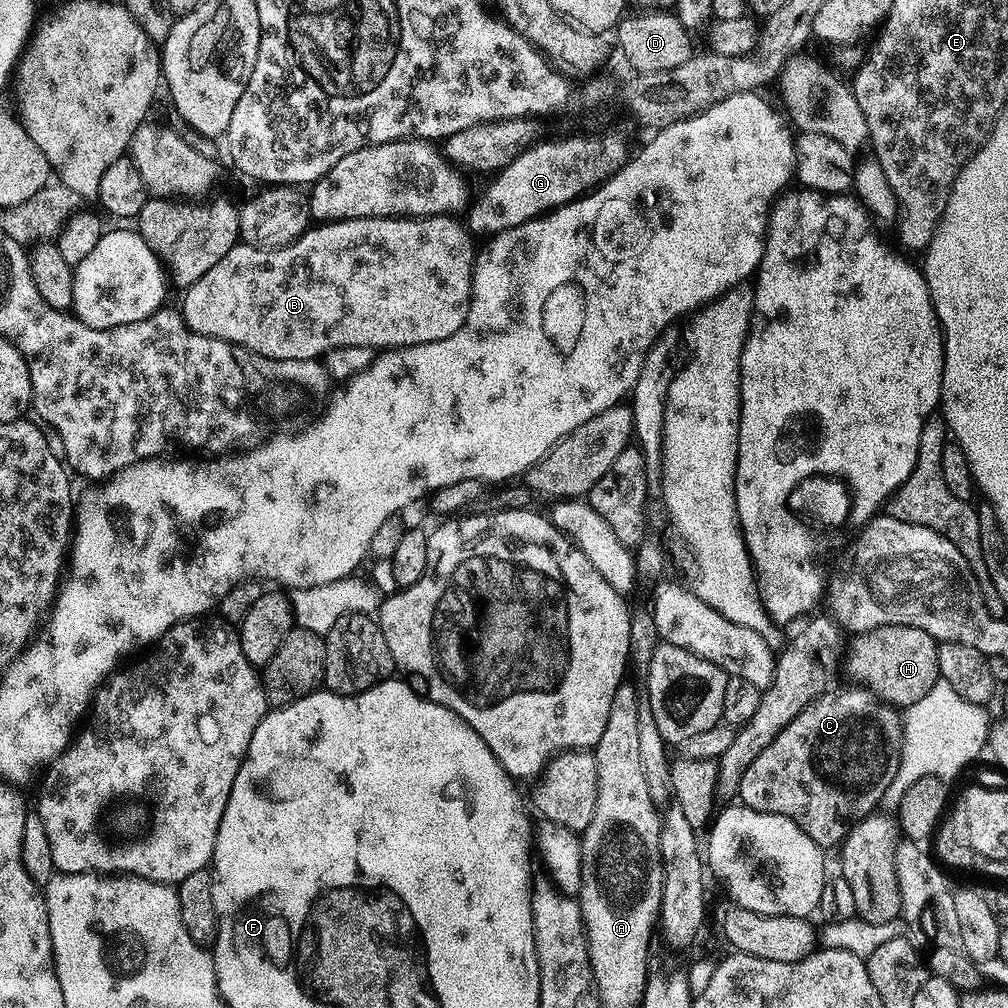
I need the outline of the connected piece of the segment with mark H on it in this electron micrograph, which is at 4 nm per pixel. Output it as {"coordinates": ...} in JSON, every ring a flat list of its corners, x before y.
{"coordinates":[[884,626,876,628,872,632,865,632,855,640,857,640,856,649,853,652,851,649,846,664,852,667,853,674,860,679,857,681,863,682,881,700,893,706,907,706,918,702,918,698,922,698,922,694,930,691,936,685,936,681,940,679,938,641,930,634,926,634,926,630,918,630,914,626]]}

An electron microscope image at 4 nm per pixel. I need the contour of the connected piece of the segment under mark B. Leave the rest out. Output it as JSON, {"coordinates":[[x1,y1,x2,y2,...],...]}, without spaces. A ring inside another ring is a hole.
{"coordinates":[[437,214,434,216,418,216,415,218,410,216,367,216,366,218,358,218,357,220,320,222,305,230,295,242,282,246,281,248,255,248,253,244,237,242,229,252,222,254,222,258,218,258,218,262,214,262,214,266,210,266,210,270,206,270,206,274,202,274,202,278,198,278,192,284,187,285,185,292,188,293,184,296,184,308,182,307,183,320,188,324,188,328,192,332,197,332,210,338,225,340,231,344,237,344,240,348,248,348,252,352,257,352,266,358,274,358,275,360,314,360,327,357,328,353,334,351,335,348,346,348,348,346,366,346,373,350,391,350,393,348,418,346,426,342,442,342,442,338,450,338,450,334,454,334,454,330,458,330,462,326,462,322,466,322,466,314,472,305,472,271,476,265,476,253,478,251,477,245,472,245,472,240,474,241,473,233,469,232,461,221,459,224,458,221,451,220,448,216,451,215]]}

